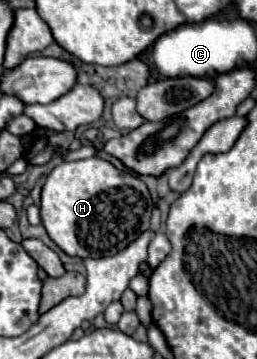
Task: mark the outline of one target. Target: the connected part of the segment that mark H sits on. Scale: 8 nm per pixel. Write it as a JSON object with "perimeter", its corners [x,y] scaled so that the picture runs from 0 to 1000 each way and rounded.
{"perimeter":[[[393,437],[230,454],[175,499],[160,538],[160,616],[191,660],[292,716],[416,716],[479,699],[580,638],[595,560],[541,487],[463,476]]]}

